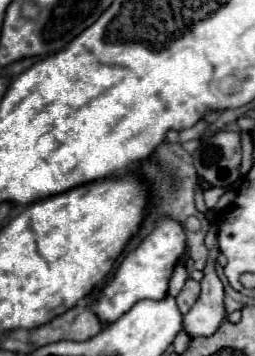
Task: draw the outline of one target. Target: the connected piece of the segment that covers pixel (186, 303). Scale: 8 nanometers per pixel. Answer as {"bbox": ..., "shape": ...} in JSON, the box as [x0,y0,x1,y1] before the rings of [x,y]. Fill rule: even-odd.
{"bbox":[177,278,201,314],"shape":[[[187,278],[187,282],[185,282],[183,290],[181,290],[181,292],[179,292],[179,296],[177,296],[177,306],[179,306],[181,314],[187,314],[187,312],[189,312],[191,304],[193,304],[193,302],[195,302],[195,298],[199,296],[199,292],[201,292],[199,282],[195,282],[193,278]]]}

